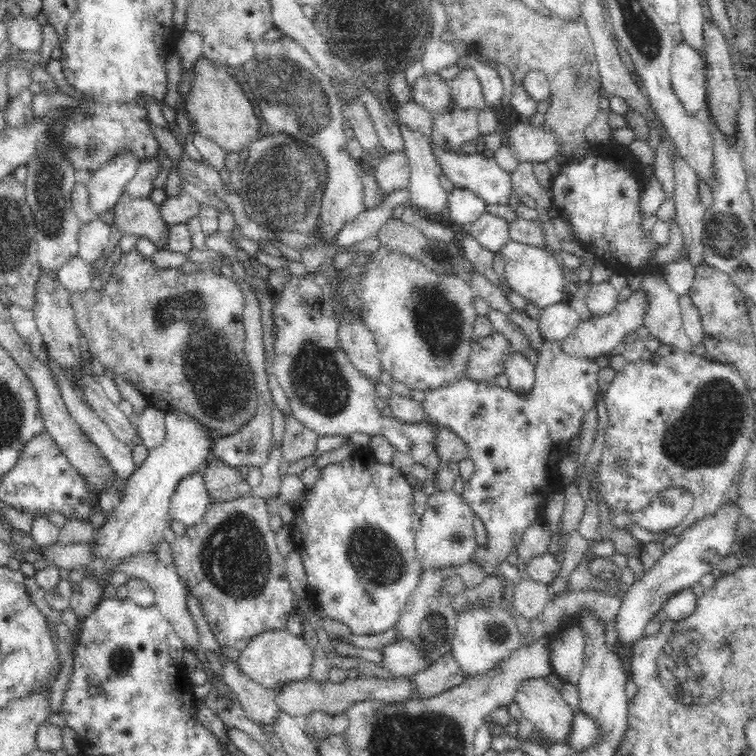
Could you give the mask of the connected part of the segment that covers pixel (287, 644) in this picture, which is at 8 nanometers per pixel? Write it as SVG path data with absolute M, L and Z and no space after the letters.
M286 628L282 629L260 632L252 636L244 649L239 650L238 658L234 661L236 669L244 677L266 689L272 697L277 697L285 686L310 679L312 663L319 652L312 649L302 637L292 635Z

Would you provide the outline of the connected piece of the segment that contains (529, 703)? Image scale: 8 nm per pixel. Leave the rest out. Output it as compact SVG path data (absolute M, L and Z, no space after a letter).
M548 676L522 678L516 684L512 701L518 705L523 720L534 725L536 732L540 732L541 735L554 743L564 743L566 736L568 736L570 722L572 722L572 711L559 689L550 684Z

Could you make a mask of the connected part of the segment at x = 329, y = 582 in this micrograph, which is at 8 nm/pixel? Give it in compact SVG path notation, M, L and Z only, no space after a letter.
M357 447L357 452L341 462L327 464L320 472L316 484L312 488L306 488L304 496L293 503L294 520L290 524L291 537L295 543L296 552L302 558L305 574L307 575L307 597L324 616L328 616L339 622L343 622L350 628L353 634L384 633L392 626L400 612L405 608L410 595L416 590L421 579L420 565L414 556L414 536L419 526L419 518L414 511L413 488L406 481L405 476L396 470L392 464L382 464L370 447Z

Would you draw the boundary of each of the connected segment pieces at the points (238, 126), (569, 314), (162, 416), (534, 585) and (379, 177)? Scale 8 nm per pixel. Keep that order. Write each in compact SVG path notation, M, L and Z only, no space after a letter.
M204 56L196 60L192 83L187 96L187 111L193 128L203 137L212 139L226 152L242 155L248 142L257 138L259 124L241 85L226 71L227 67Z
M566 301L549 306L540 313L538 321L541 335L562 341L576 330L577 324L582 320Z
M148 405L136 419L143 445L149 450L159 447L166 438L166 414L161 408Z
M522 579L512 588L512 606L529 626L538 619L550 599L548 586L535 580Z
M390 153L375 167L376 182L386 194L407 188L411 176L409 158L404 153Z

